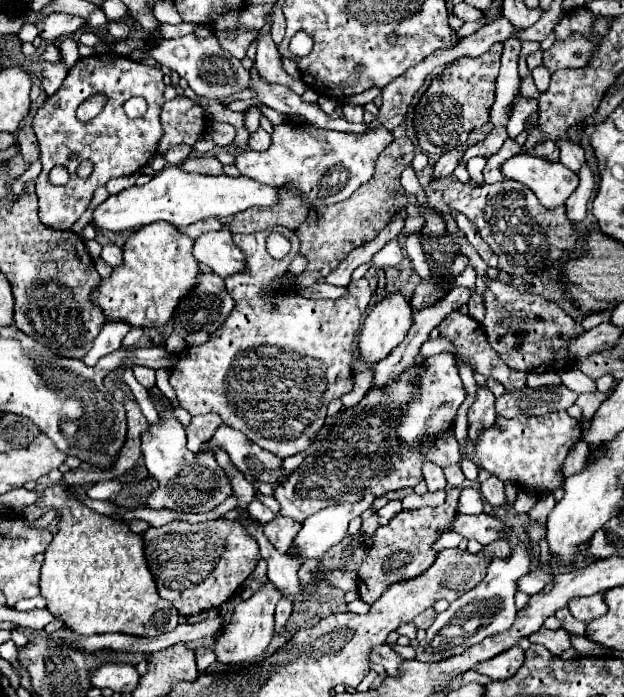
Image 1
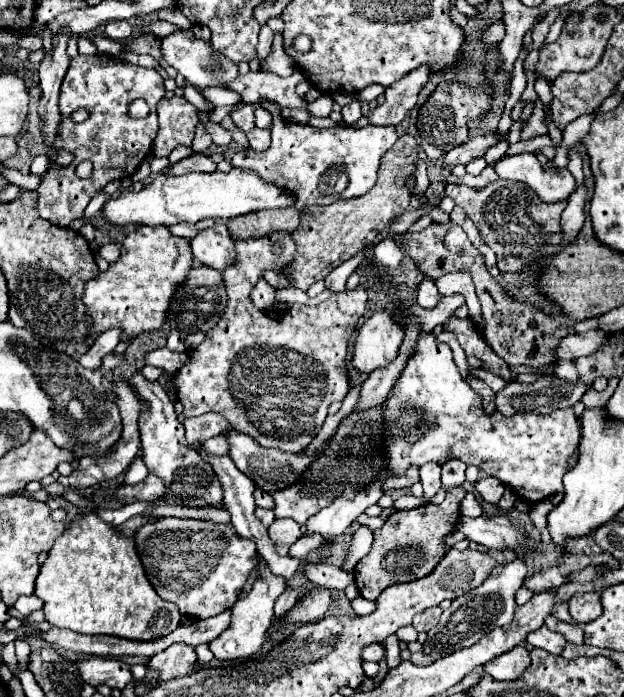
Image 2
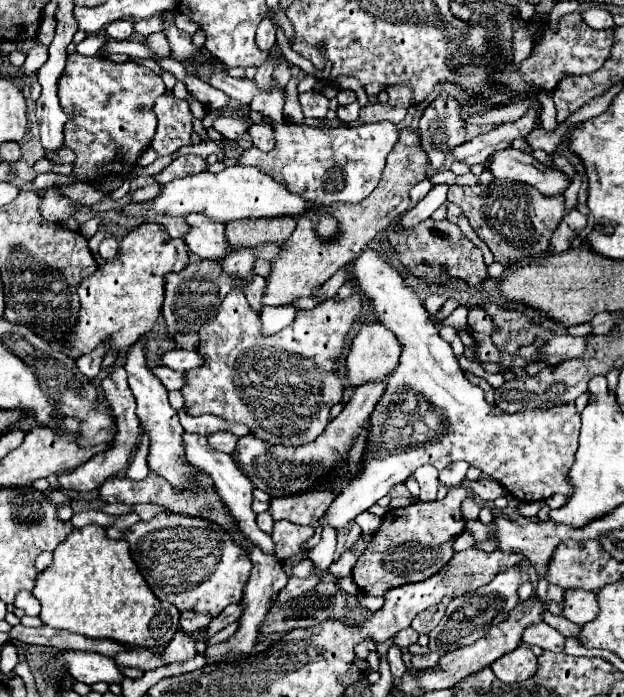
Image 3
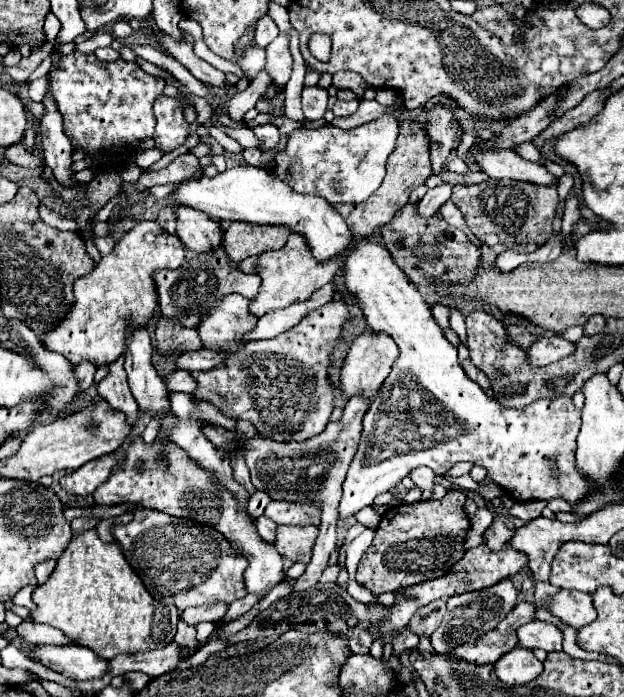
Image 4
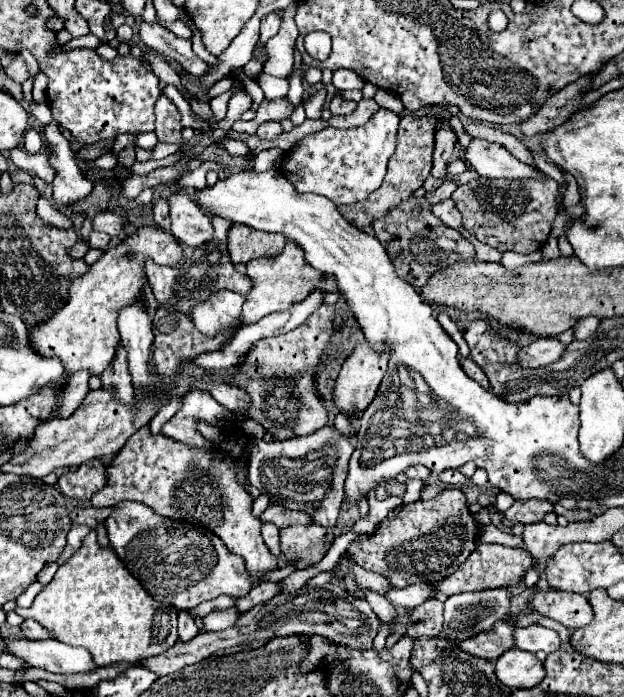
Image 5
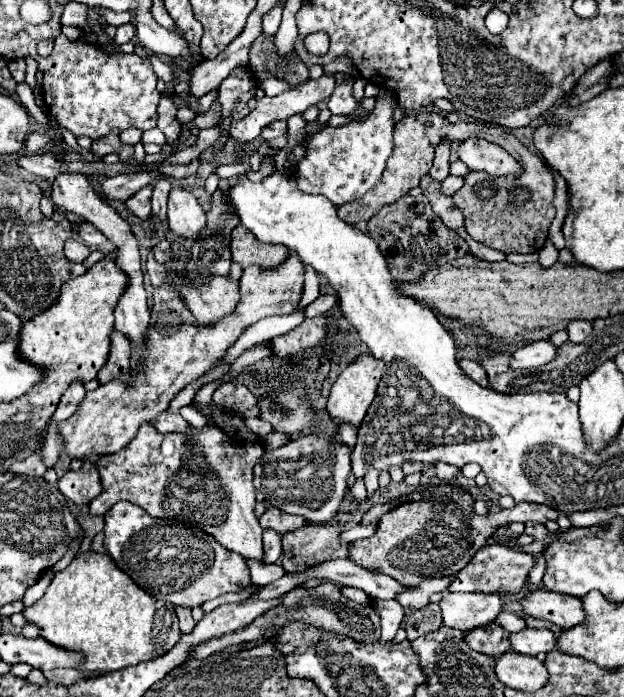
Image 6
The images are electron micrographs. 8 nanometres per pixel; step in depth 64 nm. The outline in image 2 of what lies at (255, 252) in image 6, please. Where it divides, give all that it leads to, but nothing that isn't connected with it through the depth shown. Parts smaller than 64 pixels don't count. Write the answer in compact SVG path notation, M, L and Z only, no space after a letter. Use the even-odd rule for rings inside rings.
M284 208L284 210L264 210L240 218L228 220L228 234L234 240L250 240L260 238L272 232L288 232L292 234L300 224L300 210Z

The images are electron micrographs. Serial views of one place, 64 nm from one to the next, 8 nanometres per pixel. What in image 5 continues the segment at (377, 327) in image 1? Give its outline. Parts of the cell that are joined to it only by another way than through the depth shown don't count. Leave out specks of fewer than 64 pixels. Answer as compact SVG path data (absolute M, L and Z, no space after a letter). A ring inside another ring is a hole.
M368 342L358 344L358 348L344 362L344 366L336 378L332 402L338 408L338 412L342 412L350 418L350 416L360 416L364 412L364 408L368 408L368 404L374 400L380 380L388 368L388 358L390 358L390 354L376 354Z

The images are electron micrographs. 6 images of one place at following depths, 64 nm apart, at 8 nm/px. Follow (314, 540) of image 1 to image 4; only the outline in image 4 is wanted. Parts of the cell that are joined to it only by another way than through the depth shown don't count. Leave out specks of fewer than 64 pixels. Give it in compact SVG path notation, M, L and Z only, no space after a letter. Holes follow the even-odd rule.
M236 166L214 178L202 176L202 180L184 182L172 196L174 206L190 206L206 212L212 220L222 222L250 222L258 226L286 226L290 232L304 236L312 258L318 262L328 262L336 256L342 260L342 274L346 292L360 304L362 314L366 318L366 326L372 332L388 334L400 348L396 362L392 364L392 372L376 392L368 412L362 420L362 438L358 452L348 468L344 480L344 496L340 502L340 516L352 516L364 506L372 506L374 498L382 492L388 492L396 486L408 472L416 466L428 466L438 476L444 476L456 462L468 460L476 466L484 466L488 470L488 478L498 484L504 492L508 492L514 500L554 500L562 498L570 506L578 504L588 496L588 480L576 472L577 436L581 427L581 410L572 404L570 396L560 396L556 400L540 398L526 408L504 408L494 398L486 396L484 390L472 382L460 362L458 350L446 340L442 328L436 324L430 306L420 296L420 292L408 282L404 272L396 266L390 252L372 242L370 238L362 238L356 242L352 230L344 222L344 218L334 212L332 204L314 194L298 194L274 172L262 170L256 166Z

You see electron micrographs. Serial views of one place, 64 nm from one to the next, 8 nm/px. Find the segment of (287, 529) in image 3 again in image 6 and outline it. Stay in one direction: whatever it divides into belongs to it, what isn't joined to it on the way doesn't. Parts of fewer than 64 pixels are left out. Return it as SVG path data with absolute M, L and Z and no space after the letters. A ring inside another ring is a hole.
M308 524L282 538L282 566L286 572L306 570L322 560L348 558L350 542L340 540L342 528L334 524Z

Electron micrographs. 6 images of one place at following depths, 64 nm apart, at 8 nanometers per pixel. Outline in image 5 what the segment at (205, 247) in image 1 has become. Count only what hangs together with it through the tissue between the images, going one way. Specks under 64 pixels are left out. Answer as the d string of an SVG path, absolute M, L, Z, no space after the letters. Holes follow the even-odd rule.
M170 194L170 232L184 244L198 248L200 244L212 240L212 222L204 210L188 194Z

